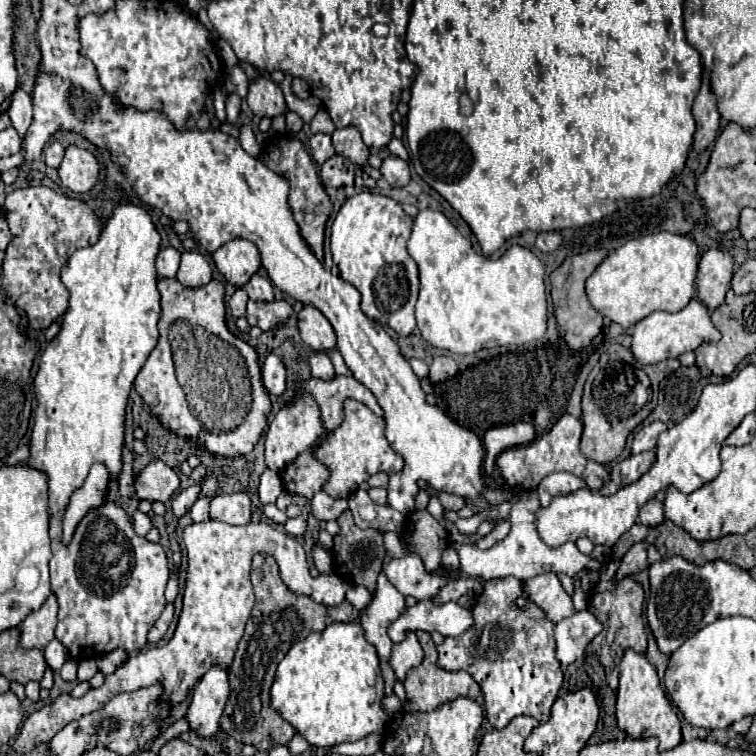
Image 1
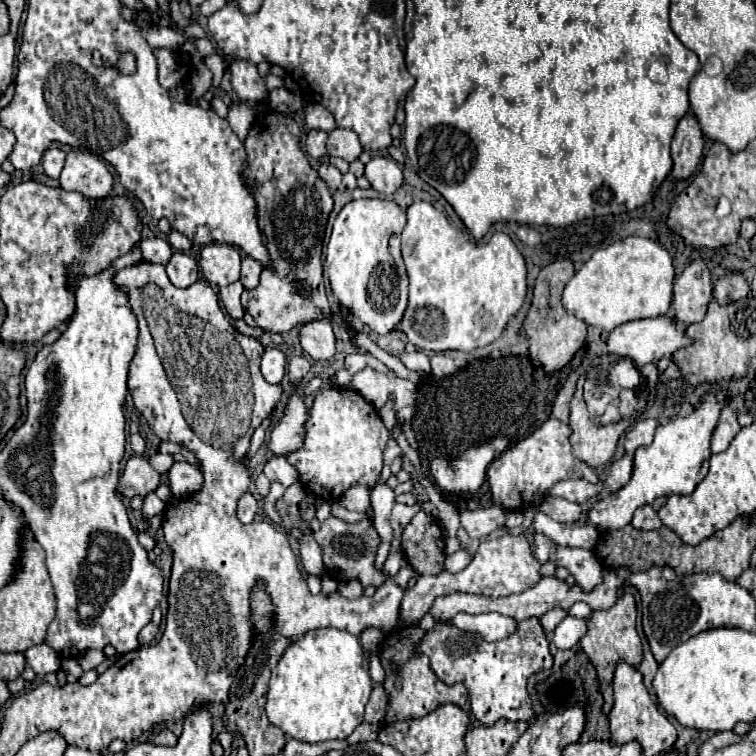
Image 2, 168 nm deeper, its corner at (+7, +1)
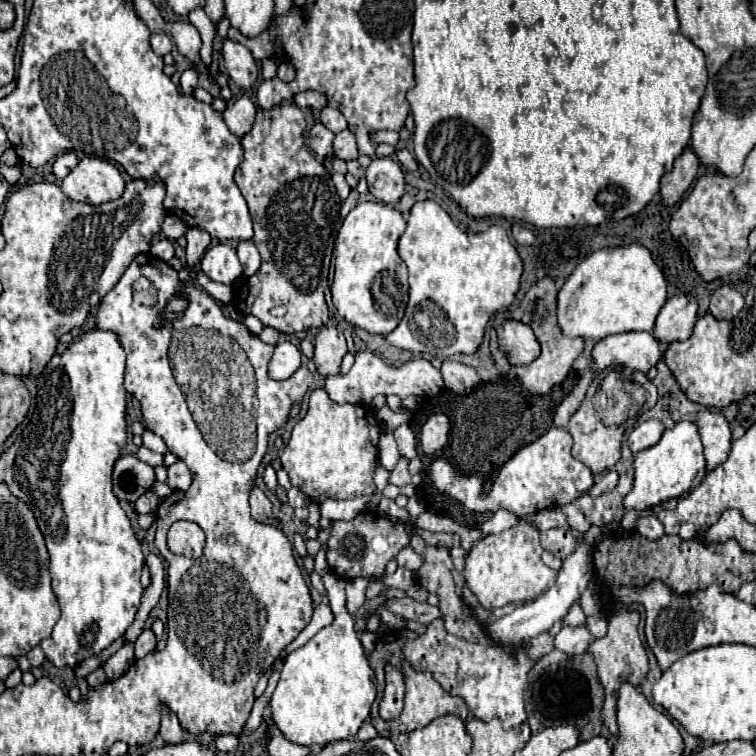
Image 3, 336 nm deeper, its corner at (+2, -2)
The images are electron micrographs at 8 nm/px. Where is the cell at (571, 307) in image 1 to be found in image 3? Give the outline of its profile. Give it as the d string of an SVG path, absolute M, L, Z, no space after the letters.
M544 277L528 289L528 293L524 295L524 301L520 301L520 305L514 311L506 313L506 317L518 319L518 321L524 321L526 325L530 325L538 337L538 343L542 345L542 355L536 361L532 361L530 365L524 365L524 367L516 367L516 377L520 381L520 385L530 395L546 395L552 391L554 385L560 385L566 379L574 359L584 349L584 339L580 339L580 337L570 339L566 335L562 335L562 331L558 329L558 325L556 325L556 293L558 291L556 291L554 281L550 277Z

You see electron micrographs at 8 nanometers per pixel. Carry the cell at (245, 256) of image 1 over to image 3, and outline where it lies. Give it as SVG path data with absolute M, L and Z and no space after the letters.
M218 243L212 249L206 251L200 263L204 275L208 275L212 281L232 285L242 275L242 265L236 257L234 247Z

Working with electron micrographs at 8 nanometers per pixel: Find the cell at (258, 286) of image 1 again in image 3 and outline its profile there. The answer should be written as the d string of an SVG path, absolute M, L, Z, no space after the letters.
M240 241L236 245L236 253L238 253L240 263L244 265L244 275L246 277L254 275L260 269L260 253L258 253L254 241Z

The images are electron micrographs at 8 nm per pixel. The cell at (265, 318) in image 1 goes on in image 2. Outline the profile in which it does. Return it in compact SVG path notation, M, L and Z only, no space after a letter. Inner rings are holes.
M267 112L265 116L255 120L255 124L251 126L249 136L245 140L247 162L249 162L249 166L245 170L245 178L247 178L247 182L255 182L253 196L257 200L257 210L259 210L259 228L265 236L265 244L271 252L275 270L273 272L263 270L259 286L255 290L245 290L241 296L241 304L243 304L243 310L253 316L257 326L269 334L283 334L283 332L295 328L297 324L325 318L325 314L331 310L327 298L323 296L323 292L317 292L317 288L323 284L321 244L323 244L329 212L333 210L333 200L331 200L331 192L329 192L327 184L309 166L309 160L299 146L299 136L301 136L301 130L293 118L277 114L277 112ZM301 284L311 286L315 296L313 298L299 296L297 288Z

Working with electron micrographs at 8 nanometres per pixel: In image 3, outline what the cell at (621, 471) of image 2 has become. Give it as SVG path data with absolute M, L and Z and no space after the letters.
M624 473L624 475L620 475L618 485L610 493L604 493L600 497L590 497L588 493L584 493L574 503L584 513L584 517L588 519L590 525L606 525L612 521L620 521L626 511L622 501L628 495L628 491L632 489L632 481L634 481L632 475Z

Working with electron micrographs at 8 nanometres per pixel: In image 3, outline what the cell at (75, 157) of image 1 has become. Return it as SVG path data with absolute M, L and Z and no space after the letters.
M85 156L62 179L62 191L80 203L102 205L124 193L124 179L118 167L97 156Z

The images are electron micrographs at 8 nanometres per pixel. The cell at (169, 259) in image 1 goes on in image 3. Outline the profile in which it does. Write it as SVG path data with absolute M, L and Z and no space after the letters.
M162 239L160 243L154 243L154 245L150 247L150 253L152 253L154 257L162 259L162 261L168 261L168 259L174 255L174 247L172 247L172 243L170 243L168 239Z

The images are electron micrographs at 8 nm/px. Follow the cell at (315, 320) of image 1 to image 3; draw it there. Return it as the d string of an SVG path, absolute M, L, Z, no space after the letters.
M322 327L314 339L314 365L322 377L338 375L342 357L346 355L346 339L336 327Z

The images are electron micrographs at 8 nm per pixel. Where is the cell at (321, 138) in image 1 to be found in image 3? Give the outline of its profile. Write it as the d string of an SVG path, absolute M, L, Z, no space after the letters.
M316 123L308 133L308 147L316 153L318 159L332 155L332 141L334 141L334 133L328 131L322 123Z

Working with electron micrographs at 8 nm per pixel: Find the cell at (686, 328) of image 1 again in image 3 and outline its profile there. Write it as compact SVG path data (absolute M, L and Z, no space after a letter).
M620 333L608 335L598 341L592 349L592 371L604 371L608 367L620 367L624 377L630 377L636 371L648 373L662 359L662 345L652 333Z

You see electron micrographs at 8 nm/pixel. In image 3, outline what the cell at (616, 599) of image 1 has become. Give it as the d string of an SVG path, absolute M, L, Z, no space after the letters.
M626 611L626 613L616 613L608 619L608 633L602 639L596 639L590 645L590 653L594 655L594 661L598 665L598 677L600 683L606 691L606 699L602 705L602 719L604 725L610 729L610 733L616 737L618 735L618 727L616 727L616 695L622 683L630 683L634 687L638 687L646 673L648 673L648 655L646 649L642 647L640 635L638 635L638 613L636 611Z

